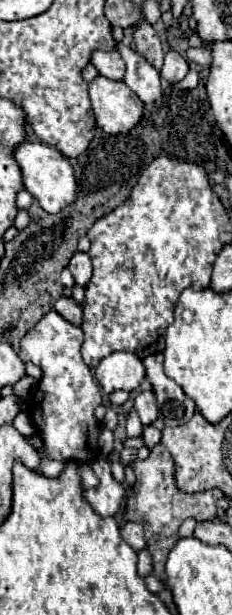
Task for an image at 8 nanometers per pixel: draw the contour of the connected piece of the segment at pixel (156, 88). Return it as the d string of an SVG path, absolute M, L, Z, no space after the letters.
M123 43L117 45L117 51L125 59L127 71L125 71L125 85L143 101L153 103L161 95L161 77L159 71L155 71L141 55L137 55L131 47L125 47Z

